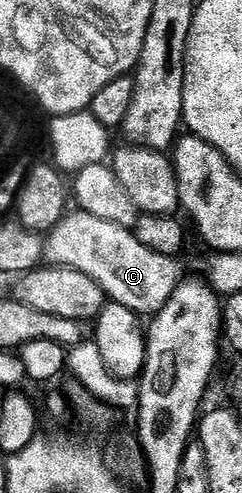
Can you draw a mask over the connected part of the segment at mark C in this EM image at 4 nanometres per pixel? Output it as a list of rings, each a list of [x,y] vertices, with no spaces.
[[[80,211],[66,212],[65,218],[45,237],[45,255],[54,265],[83,271],[105,292],[114,305],[127,307],[138,315],[152,315],[160,311],[183,280],[180,260],[177,257],[159,255],[151,247],[143,247],[135,239],[132,229],[124,229],[119,223],[107,223],[107,219],[95,219]]]

